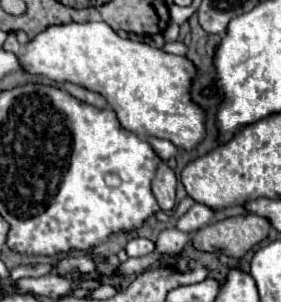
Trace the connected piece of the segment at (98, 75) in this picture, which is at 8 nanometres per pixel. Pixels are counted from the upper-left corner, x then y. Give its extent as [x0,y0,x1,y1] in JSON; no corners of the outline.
[19,22,207,150]

